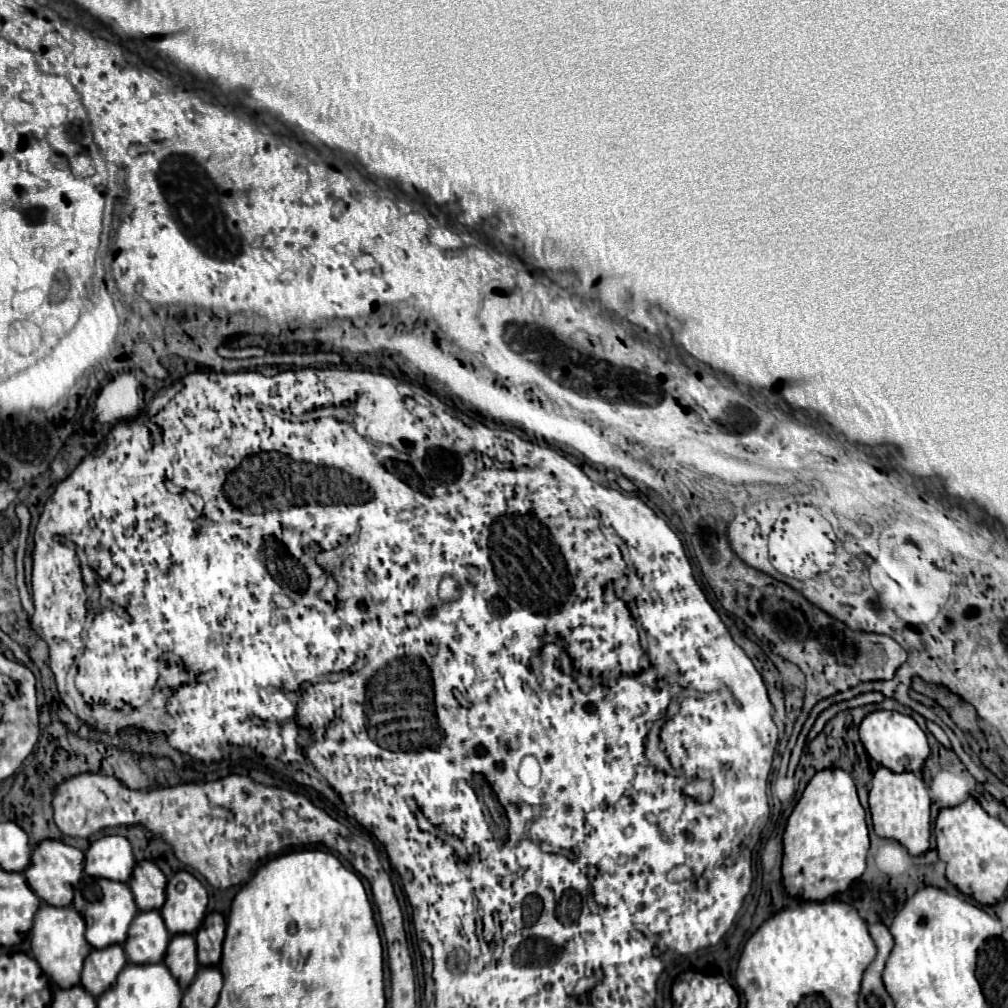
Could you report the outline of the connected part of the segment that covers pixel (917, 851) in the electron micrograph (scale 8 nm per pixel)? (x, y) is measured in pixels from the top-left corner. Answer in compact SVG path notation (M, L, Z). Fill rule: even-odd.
M879 767L869 789L869 811L873 819L873 829L879 837L899 841L913 857L925 855L929 851L931 797L927 785L919 775L893 773L887 767Z

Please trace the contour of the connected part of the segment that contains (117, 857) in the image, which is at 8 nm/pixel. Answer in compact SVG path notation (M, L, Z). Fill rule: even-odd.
M109 835L97 839L85 853L85 873L127 883L133 875L135 857L127 837Z

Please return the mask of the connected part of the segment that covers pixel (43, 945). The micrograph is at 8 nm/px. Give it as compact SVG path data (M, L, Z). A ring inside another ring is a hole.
M41 905L33 919L31 927L31 949L39 967L53 979L59 989L69 989L81 983L83 961L89 955L91 947L85 939L85 921L73 907L53 907Z

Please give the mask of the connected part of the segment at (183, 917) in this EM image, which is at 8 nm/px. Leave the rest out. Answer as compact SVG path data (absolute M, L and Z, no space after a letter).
M187 871L175 873L165 891L165 905L161 907L161 915L171 935L197 931L205 917L209 897L207 889L199 879L195 879Z

